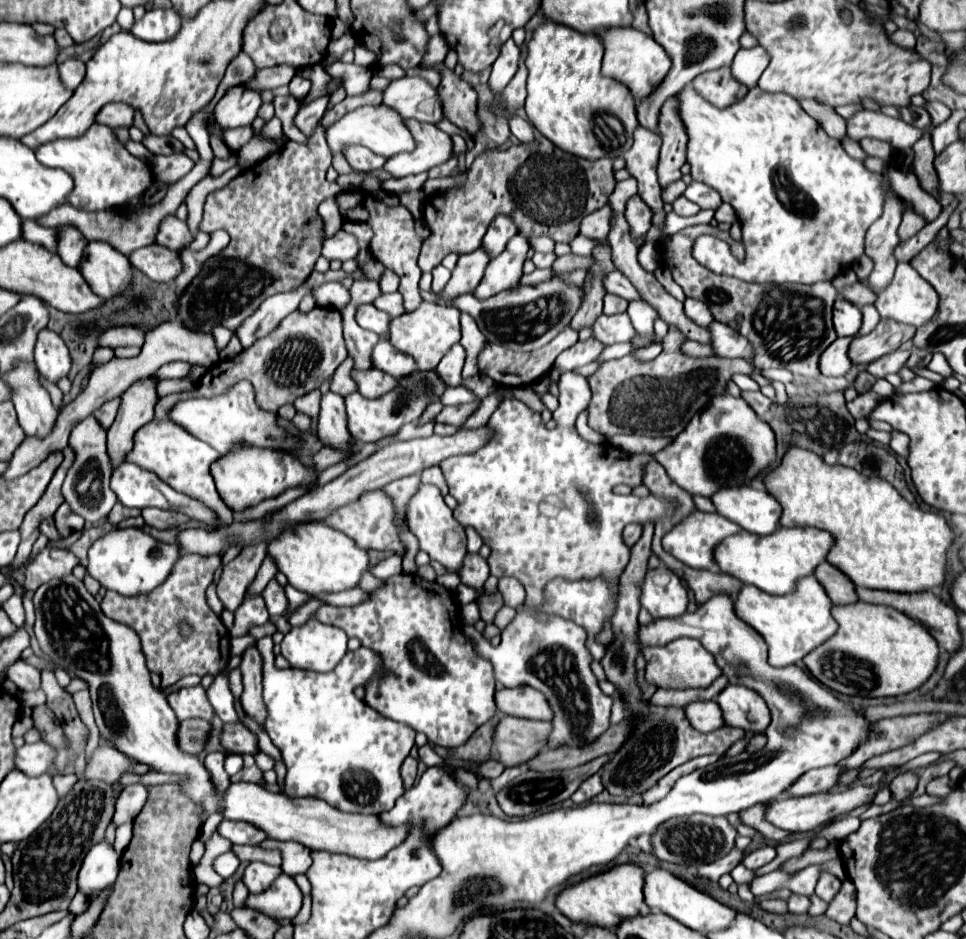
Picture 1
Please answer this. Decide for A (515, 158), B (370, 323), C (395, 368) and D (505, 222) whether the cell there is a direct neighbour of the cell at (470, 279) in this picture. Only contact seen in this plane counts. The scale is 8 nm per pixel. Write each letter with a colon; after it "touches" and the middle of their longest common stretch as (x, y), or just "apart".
A: touches (470, 251)
B: apart
C: apart
D: touches (487, 251)

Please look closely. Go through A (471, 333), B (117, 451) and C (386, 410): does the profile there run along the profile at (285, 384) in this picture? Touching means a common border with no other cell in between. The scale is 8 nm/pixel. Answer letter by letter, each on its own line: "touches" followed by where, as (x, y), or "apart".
A: apart
B: touches (154, 407)
C: apart

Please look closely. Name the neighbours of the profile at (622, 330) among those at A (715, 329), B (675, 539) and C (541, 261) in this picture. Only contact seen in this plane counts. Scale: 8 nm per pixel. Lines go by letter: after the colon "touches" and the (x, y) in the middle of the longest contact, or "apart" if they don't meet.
A: apart
B: apart
C: apart

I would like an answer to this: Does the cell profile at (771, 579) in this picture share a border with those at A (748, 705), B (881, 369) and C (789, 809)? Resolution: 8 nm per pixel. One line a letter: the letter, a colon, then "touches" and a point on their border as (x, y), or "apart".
A: apart
B: apart
C: apart

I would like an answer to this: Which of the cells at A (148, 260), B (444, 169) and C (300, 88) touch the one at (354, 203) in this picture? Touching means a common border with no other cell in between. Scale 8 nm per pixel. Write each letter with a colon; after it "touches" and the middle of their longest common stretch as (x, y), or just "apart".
A: apart
B: apart
C: apart

